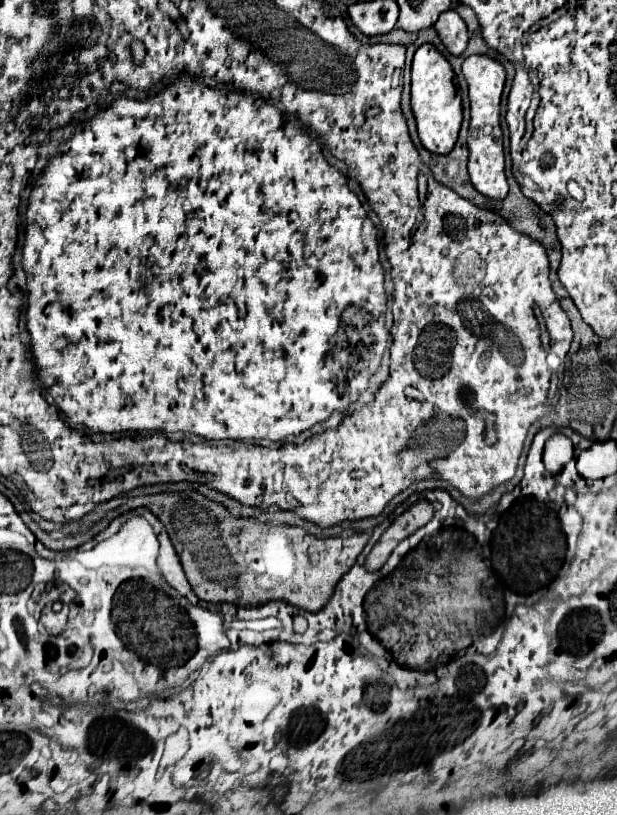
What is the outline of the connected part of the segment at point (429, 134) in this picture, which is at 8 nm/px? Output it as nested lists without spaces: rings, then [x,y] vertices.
[[[422,44],[414,54],[410,102],[422,146],[432,154],[450,154],[462,124],[462,98],[454,84],[454,72],[450,64],[432,44]]]

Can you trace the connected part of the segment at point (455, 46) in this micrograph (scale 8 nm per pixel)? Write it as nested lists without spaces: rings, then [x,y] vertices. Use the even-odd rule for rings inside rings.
[[[454,10],[444,12],[440,16],[440,20],[434,24],[434,28],[450,54],[454,54],[454,56],[464,54],[466,44],[468,44],[468,32],[466,32],[466,24],[458,16],[458,12],[454,12]]]

